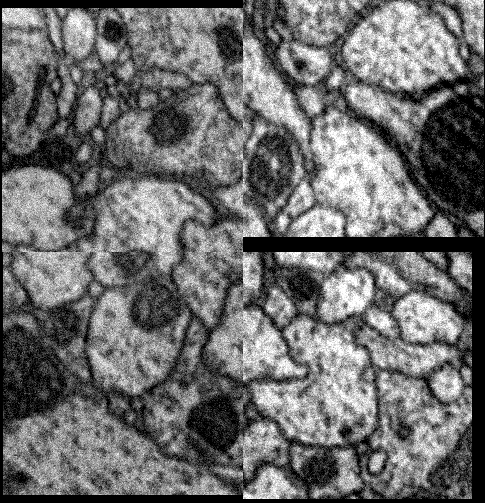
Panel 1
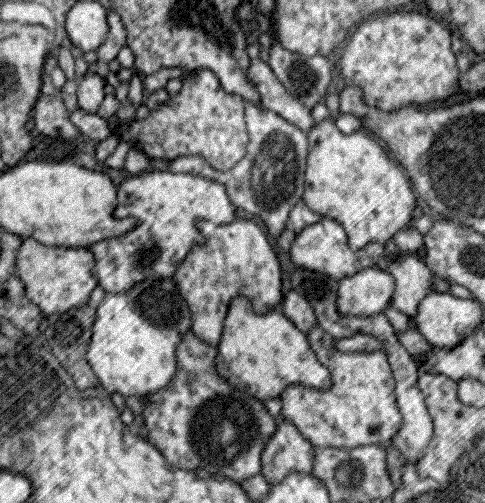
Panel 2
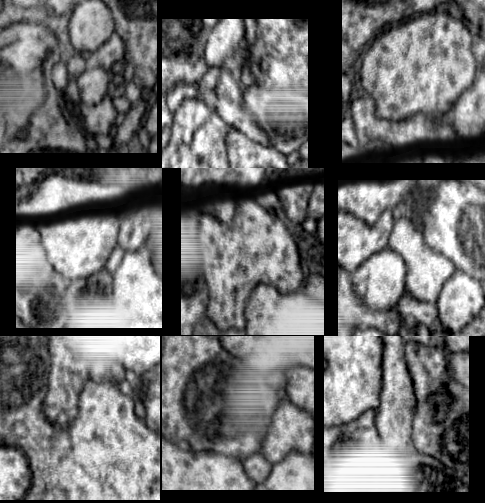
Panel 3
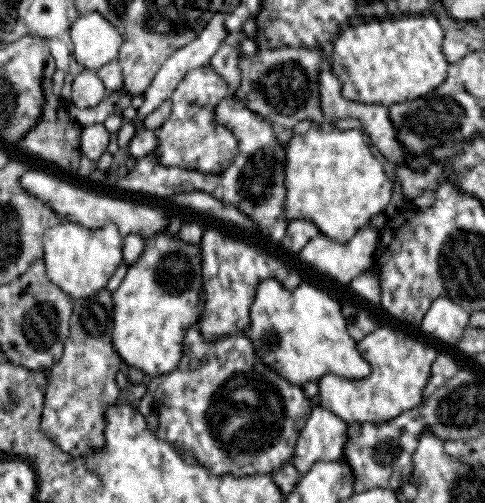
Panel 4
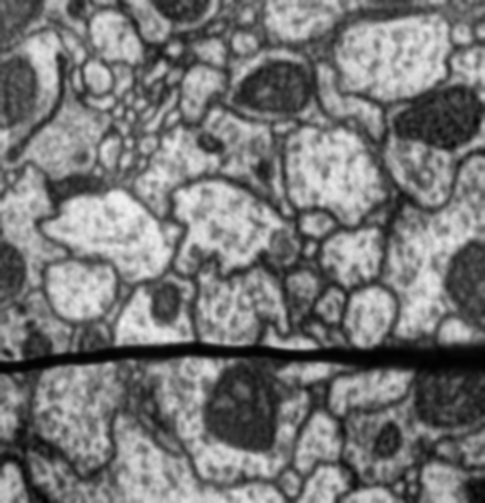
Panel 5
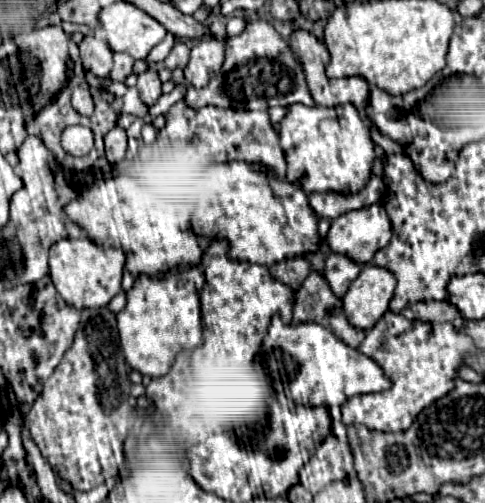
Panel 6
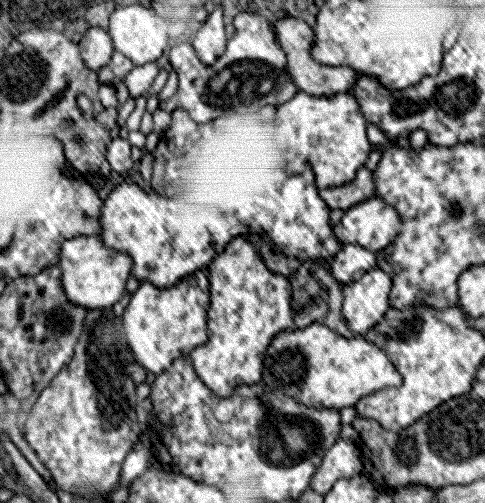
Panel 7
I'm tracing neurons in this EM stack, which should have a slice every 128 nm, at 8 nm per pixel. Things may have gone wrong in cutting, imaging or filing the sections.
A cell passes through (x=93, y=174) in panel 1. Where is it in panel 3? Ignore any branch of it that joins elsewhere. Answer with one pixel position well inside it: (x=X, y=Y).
(x=133, y=119)

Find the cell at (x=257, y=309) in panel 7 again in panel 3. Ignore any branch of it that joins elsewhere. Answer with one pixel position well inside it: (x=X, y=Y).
(x=263, y=249)

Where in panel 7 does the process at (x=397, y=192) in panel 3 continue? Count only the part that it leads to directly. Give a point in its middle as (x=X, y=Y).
(x=330, y=132)

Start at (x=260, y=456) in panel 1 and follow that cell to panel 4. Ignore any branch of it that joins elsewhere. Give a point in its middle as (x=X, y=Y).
(x=324, y=439)

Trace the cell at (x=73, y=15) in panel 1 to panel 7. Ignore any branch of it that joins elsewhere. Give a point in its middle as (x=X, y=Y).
(x=141, y=35)

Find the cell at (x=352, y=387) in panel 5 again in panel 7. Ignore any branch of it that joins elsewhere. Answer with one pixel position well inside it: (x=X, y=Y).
(x=440, y=356)

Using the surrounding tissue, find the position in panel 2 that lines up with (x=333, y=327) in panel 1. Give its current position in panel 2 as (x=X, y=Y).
(x=347, y=332)

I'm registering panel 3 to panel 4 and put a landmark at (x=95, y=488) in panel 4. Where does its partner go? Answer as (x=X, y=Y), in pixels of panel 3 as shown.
(x=86, y=478)

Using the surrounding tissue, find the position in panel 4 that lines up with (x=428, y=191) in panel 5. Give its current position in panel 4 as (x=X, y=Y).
(x=424, y=185)

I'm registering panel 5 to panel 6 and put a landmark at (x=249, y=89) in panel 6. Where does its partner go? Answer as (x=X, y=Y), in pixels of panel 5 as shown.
(x=249, y=101)

